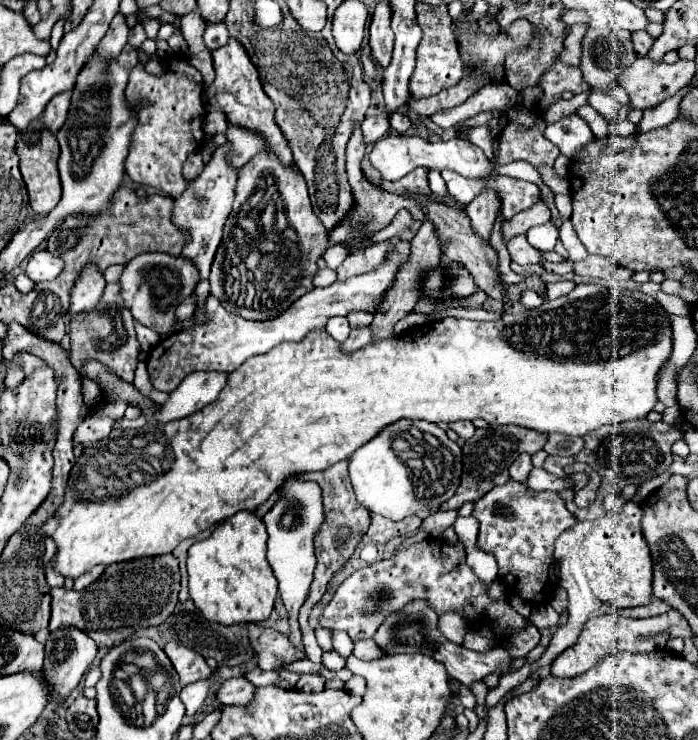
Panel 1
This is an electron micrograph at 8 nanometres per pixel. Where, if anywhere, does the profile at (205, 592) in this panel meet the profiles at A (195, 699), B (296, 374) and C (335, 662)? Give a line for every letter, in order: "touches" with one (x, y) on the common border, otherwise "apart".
A: apart
B: touches (235, 513)
C: apart

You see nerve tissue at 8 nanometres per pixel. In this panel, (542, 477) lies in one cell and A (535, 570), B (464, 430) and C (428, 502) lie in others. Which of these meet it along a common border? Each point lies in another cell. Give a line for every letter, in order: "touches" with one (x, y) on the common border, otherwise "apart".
A: touches (539, 491)
B: apart
C: apart

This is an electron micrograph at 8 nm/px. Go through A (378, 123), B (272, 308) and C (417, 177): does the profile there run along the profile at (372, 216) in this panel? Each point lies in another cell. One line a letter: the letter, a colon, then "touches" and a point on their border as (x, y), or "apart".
A: touches (360, 136)
B: touches (327, 238)
C: touches (390, 191)

